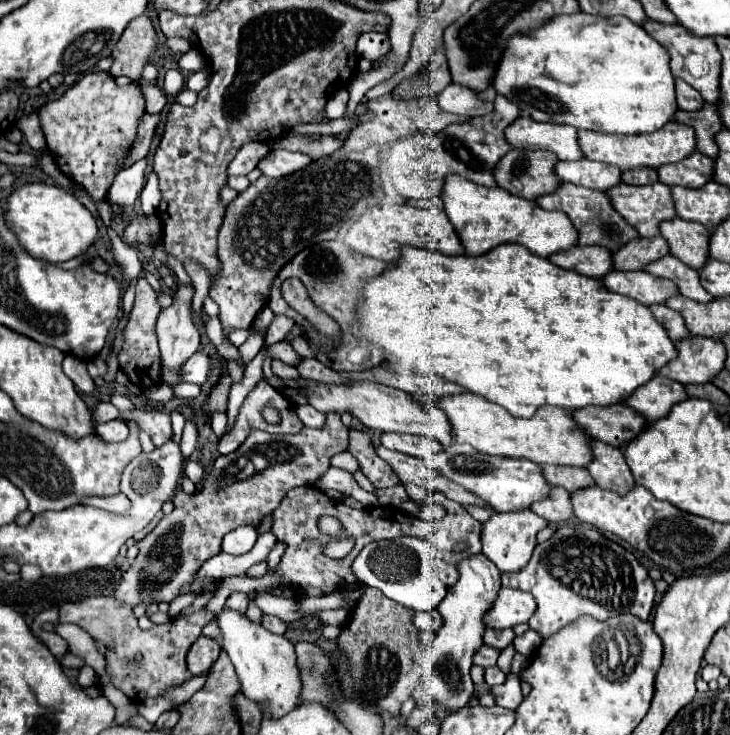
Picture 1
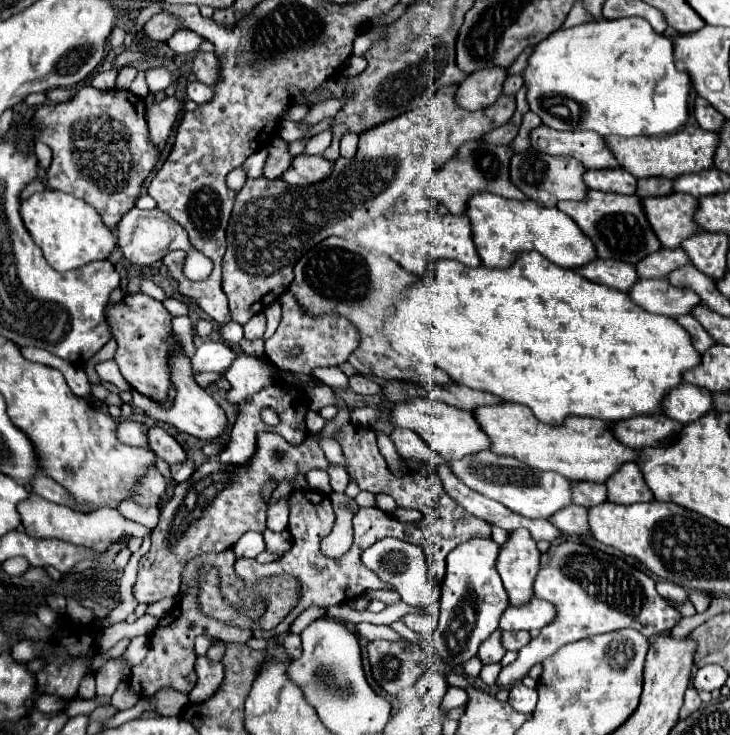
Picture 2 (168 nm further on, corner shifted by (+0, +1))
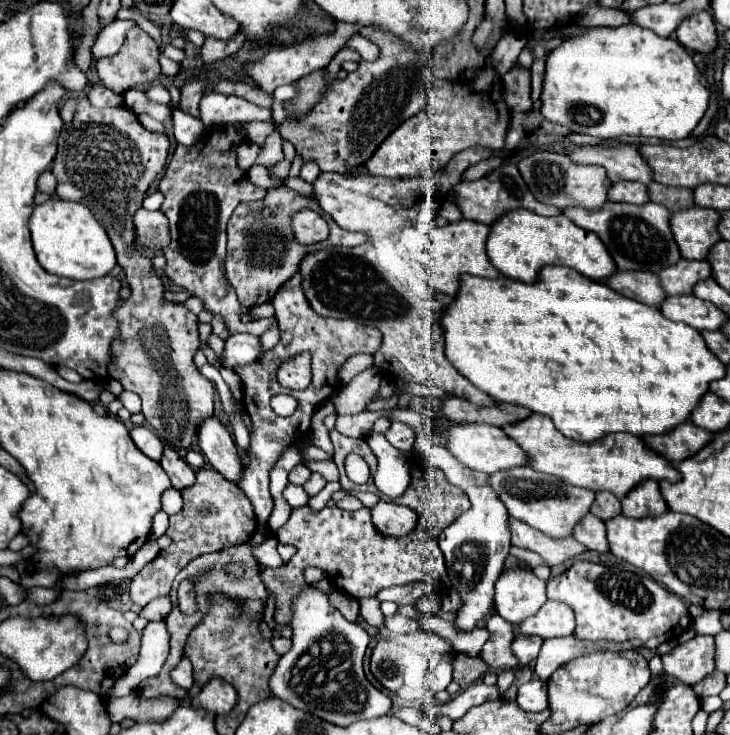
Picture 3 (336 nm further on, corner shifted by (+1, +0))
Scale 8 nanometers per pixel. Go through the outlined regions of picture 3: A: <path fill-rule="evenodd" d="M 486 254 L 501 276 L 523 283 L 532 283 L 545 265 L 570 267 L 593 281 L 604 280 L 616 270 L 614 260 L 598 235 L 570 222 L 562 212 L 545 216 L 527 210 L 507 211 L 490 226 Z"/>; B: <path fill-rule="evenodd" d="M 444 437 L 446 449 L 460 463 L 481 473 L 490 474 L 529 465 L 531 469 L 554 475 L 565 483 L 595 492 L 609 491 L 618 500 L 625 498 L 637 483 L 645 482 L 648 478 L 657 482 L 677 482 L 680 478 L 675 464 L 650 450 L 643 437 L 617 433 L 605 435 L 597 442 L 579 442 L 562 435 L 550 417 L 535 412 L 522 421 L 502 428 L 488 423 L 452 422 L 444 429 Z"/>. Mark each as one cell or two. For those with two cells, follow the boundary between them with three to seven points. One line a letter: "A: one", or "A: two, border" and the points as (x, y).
A: one
B: two, border (502, 428), (523, 450), (528, 464)

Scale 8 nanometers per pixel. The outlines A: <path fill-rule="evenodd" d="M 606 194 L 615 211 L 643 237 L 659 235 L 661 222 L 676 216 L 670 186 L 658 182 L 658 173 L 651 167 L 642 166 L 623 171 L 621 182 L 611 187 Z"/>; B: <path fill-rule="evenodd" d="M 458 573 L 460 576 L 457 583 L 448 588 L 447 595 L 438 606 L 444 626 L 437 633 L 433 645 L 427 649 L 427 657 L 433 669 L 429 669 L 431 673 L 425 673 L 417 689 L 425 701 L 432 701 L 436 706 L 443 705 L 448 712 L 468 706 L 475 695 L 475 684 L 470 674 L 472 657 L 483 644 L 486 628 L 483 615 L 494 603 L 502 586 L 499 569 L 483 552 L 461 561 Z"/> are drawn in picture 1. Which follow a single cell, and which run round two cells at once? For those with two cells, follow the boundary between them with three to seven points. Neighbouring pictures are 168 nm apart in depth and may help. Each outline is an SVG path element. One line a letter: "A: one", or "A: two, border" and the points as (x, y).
A: two, border (621, 182), (636, 185), (657, 182)
B: one

